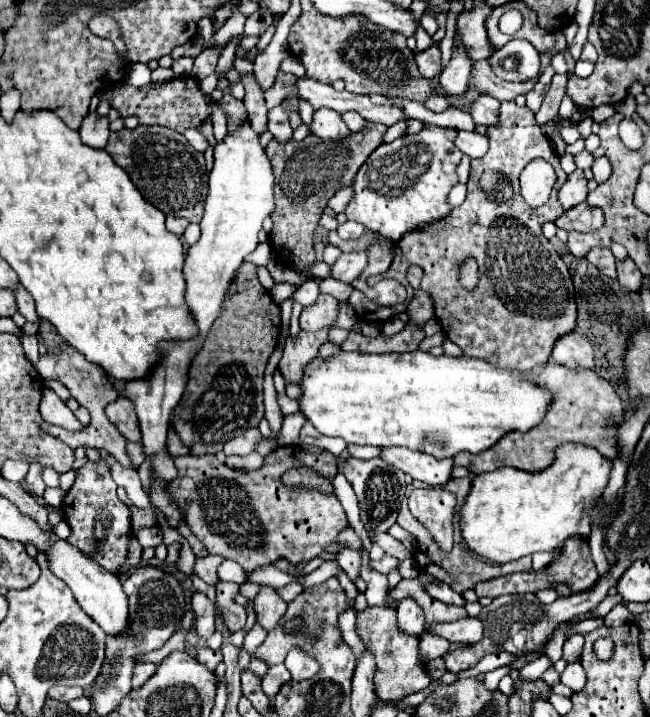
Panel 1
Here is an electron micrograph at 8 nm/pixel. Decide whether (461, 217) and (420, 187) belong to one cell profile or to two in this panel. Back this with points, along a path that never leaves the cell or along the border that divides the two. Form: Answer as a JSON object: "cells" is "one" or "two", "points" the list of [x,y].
{"cells":"two","points":[[395,241],[402,238],[406,232],[421,228],[421,225],[428,225],[448,217],[452,210]]}

